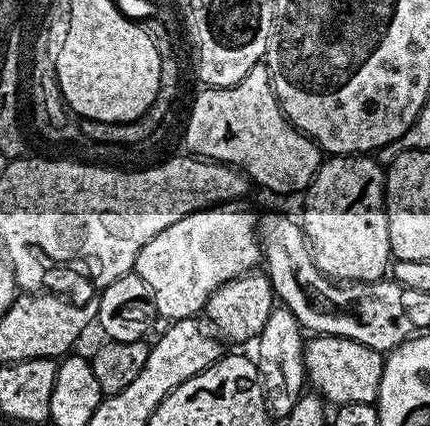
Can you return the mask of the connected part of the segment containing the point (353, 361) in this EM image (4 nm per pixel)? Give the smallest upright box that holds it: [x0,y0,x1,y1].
[303,334,384,406]

